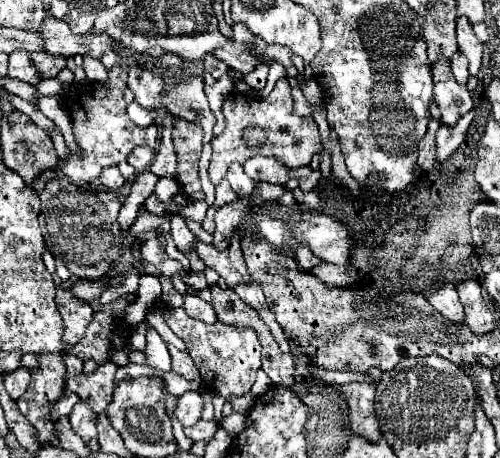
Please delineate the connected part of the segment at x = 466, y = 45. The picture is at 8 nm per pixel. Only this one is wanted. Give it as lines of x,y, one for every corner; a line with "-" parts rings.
465,16
457,18
457,44
459,44
459,52
465,54
469,60
469,74
477,76
479,66
481,66
483,48
481,48
481,42
477,40
477,36
473,34
473,28

